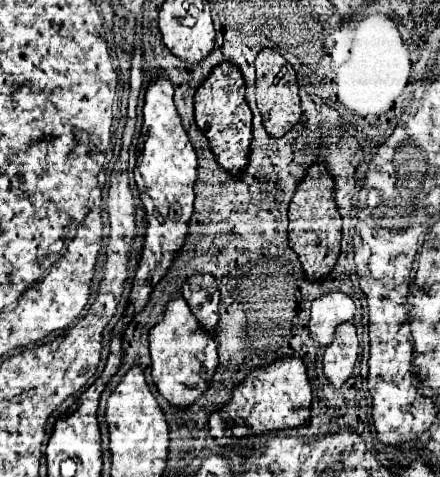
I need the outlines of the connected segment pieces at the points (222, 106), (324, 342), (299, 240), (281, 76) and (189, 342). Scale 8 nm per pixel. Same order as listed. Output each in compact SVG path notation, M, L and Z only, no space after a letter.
M222 63L210 73L210 77L198 87L194 95L196 125L200 131L204 131L210 149L216 155L216 163L234 177L244 173L252 141L252 113L244 99L244 89L242 73L232 63Z
M330 291L320 299L312 301L312 319L310 319L310 337L314 345L328 347L332 343L332 335L340 323L352 321L354 317L354 301L350 295L342 291Z
M312 165L300 181L298 191L290 203L288 211L288 243L292 245L292 251L298 255L304 279L308 281L322 281L328 277L328 273L334 269L338 253L340 253L340 227L342 219L334 203L334 181L330 179L324 165Z
M262 49L260 55L256 57L256 103L262 115L264 129L270 137L278 139L286 135L300 121L302 107L300 107L300 97L298 97L296 73L292 65L274 49Z
M178 295L166 305L162 321L150 331L150 353L152 353L152 379L158 387L158 393L174 407L188 409L194 401L208 389L216 367L218 353L216 341L208 335L192 315L186 301Z

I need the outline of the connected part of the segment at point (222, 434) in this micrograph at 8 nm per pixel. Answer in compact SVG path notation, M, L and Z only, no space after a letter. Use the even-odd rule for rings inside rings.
M298 357L278 359L268 367L254 369L248 375L248 379L234 389L232 401L224 405L220 411L212 413L210 435L216 439L220 447L226 447L226 445L238 445L232 441L232 437L248 439L252 435L264 435L268 431L302 427L310 419L310 401L312 401L312 389L304 363ZM238 425L244 425L248 433L228 433L228 429L234 429Z

